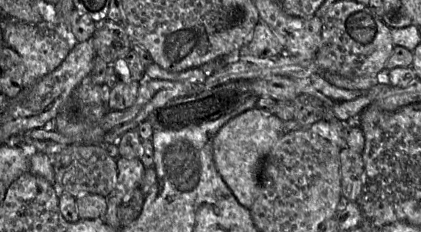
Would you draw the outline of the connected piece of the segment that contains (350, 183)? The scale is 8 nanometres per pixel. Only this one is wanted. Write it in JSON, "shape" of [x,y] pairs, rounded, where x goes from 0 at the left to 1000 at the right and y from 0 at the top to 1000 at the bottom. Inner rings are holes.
{"shape":[[[829,634],[808,651],[812,866],[848,866],[867,793],[867,716],[860,659]]]}

